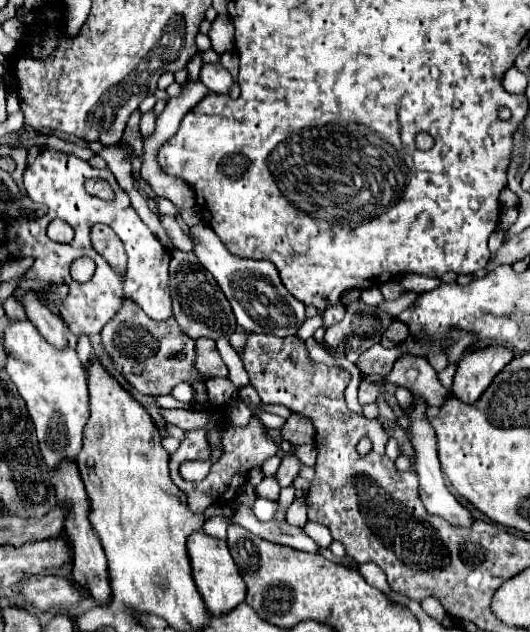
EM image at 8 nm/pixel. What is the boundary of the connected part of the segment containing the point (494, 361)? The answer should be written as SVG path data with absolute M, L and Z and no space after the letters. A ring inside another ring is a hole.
M490 345L468 353L458 363L452 395L464 403L476 403L492 379L512 361L512 357L514 353L500 345Z

